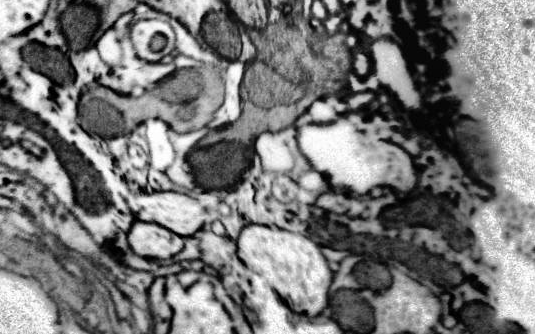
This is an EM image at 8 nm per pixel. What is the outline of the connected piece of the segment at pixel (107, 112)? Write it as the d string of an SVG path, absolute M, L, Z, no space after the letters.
M205 67L175 71L173 75L163 79L155 89L145 91L137 99L131 95L119 95L113 89L101 85L91 85L89 89L83 91L79 101L79 125L91 135L95 133L101 137L111 137L111 135L131 133L145 119L159 117L167 121L171 129L175 129L177 133L187 133L193 129L201 129L211 121L213 113L223 103L223 93L225 89L221 75Z

